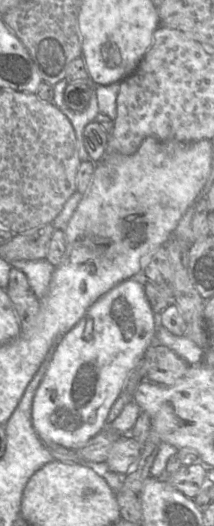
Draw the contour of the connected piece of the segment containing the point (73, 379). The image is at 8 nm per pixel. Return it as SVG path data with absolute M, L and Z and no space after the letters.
M128 279L97 300L86 315L60 339L32 405L32 424L45 446L56 444L77 450L107 426L109 411L121 395L130 371L155 343L158 325L157 315L146 298L144 284Z

